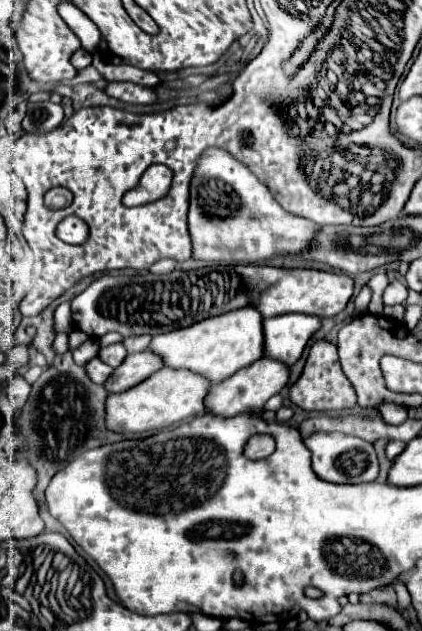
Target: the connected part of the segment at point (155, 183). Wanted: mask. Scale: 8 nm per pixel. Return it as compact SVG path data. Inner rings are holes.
M153 164L143 172L139 184L123 196L123 204L141 206L145 202L159 200L161 196L165 196L165 192L169 192L170 186L171 170L163 164Z

